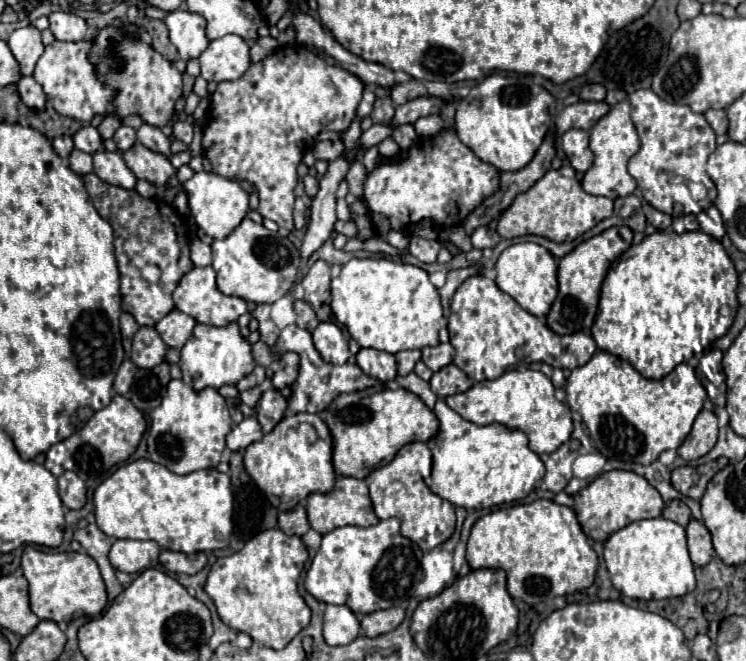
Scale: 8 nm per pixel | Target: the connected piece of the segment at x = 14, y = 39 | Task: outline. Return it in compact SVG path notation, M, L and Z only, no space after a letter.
M25 26L15 30L9 40L7 40L15 60L21 66L23 76L31 76L33 68L43 54L43 44L41 44L41 32L35 26Z

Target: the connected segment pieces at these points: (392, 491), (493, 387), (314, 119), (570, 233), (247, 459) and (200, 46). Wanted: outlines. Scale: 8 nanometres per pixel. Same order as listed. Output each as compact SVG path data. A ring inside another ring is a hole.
M411 442L411 444L405 444L389 464L375 468L365 478L377 518L381 520L391 518L391 516L399 518L403 536L419 544L423 552L433 550L435 546L443 544L455 532L455 512L441 512L443 498L433 494L425 483L425 479L431 476L431 470L432 454L427 444Z
M509 370L497 380L483 380L473 384L467 392L447 396L447 406L465 420L487 426L503 424L509 430L521 430L529 438L529 448L535 454L551 454L571 438L573 420L569 408L555 398L555 388L543 372Z
M299 44L277 48L273 54L259 62L253 62L239 80L221 82L211 96L211 108L207 114L207 124L203 130L203 150L213 164L213 172L233 180L249 180L259 190L257 212L263 218L271 218L281 228L293 230L293 188L297 184L297 166L301 162L303 150L319 132L339 132L343 134L355 110L361 102L365 84L343 68L327 66L321 58L303 50Z
M563 166L559 170L549 170L527 192L519 194L515 202L499 216L497 232L501 234L501 238L539 234L553 242L567 242L585 234L599 220L605 220L607 216L611 216L611 212L613 212L611 198L591 196L583 192L581 184L575 178L575 170L571 166Z
M303 412L303 414L285 416L269 434L265 434L259 442L251 444L245 450L245 454L243 454L245 470L253 478L253 482L263 490L267 500L281 512L279 514L279 528L285 534L289 534L289 536L303 536L309 530L309 522L307 522L307 514L305 514L305 502L297 504L299 500L307 498L313 492L325 494L325 492L329 492L333 488L333 484L335 484L335 470L333 470L333 462L331 462L331 448L333 448L333 442L331 442L331 434L329 434L327 424L317 414Z
M187 10L169 12L163 20L169 28L169 40L177 48L179 58L189 62L199 58L199 54L207 48L209 40L205 38L205 20L199 14Z

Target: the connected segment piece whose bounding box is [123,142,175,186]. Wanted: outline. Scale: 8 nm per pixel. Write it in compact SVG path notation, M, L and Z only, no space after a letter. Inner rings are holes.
M135 142L123 154L123 158L125 158L125 164L131 168L131 172L139 180L147 180L155 186L165 186L169 176L175 174L175 168L171 166L171 162L165 156L161 156L157 152L151 152L141 142Z

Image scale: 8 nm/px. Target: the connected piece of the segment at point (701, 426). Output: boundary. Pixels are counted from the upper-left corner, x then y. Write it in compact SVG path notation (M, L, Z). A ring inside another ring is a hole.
M703 408L685 438L685 442L679 446L677 454L683 460L697 460L705 456L717 442L717 416L711 408Z

